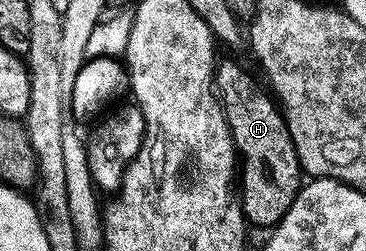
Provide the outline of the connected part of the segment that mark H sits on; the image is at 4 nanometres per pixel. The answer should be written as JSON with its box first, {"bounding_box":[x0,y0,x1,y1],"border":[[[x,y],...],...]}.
{"bounding_box":[214,58,302,229],"border":[[[221,58],[216,64],[214,90],[220,100],[220,107],[224,110],[224,116],[238,152],[240,162],[238,167],[238,198],[240,207],[244,211],[245,220],[251,226],[253,223],[256,227],[271,229],[280,222],[280,218],[296,200],[296,194],[300,192],[302,186],[302,172],[300,158],[288,132],[288,122],[284,119],[283,110],[278,106],[277,100],[266,90],[265,84],[259,78],[257,79],[242,64],[235,63],[232,59]]]}

